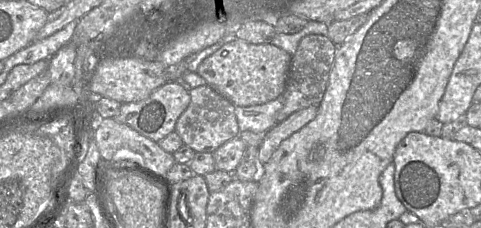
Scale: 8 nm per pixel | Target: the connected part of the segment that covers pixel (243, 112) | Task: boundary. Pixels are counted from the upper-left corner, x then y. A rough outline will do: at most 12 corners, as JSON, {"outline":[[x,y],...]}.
{"outline":[[283,95],[261,105],[235,106],[240,131],[267,133]]}

